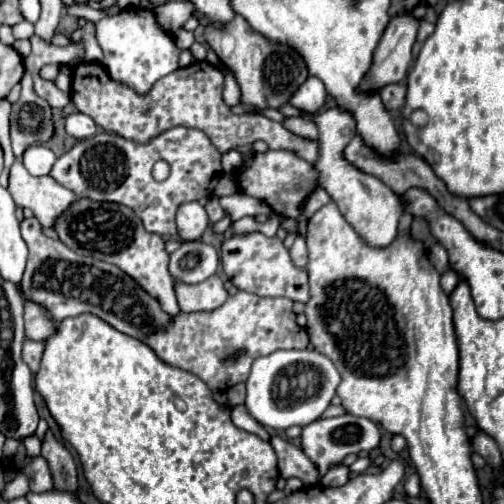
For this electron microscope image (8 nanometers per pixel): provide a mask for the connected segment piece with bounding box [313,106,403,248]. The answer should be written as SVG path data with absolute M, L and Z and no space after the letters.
M331 108L323 114L313 116L315 124L319 126L319 160L315 162L315 168L319 170L319 184L321 188L335 200L345 220L357 230L361 240L369 244L371 248L387 248L395 236L397 236L397 224L403 214L401 202L395 192L391 192L389 186L385 186L379 178L373 178L369 174L363 174L347 164L343 158L343 148L353 140L355 132L355 120L351 114L343 112L341 108Z

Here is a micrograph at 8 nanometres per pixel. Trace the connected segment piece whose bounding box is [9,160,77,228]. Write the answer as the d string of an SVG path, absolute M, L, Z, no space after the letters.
M19 160L11 166L9 186L15 204L31 208L43 228L55 228L55 220L77 200L75 192L63 188L51 176L31 176Z

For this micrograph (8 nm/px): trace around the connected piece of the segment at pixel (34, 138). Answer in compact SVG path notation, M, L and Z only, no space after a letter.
M31 74L21 80L21 96L11 112L11 142L15 156L21 156L33 142L45 142L53 136L51 106L33 90Z

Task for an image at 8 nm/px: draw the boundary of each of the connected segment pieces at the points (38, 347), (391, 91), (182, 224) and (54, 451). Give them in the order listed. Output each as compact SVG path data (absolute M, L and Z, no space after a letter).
M25 340L23 344L23 360L25 364L31 368L33 374L39 372L39 364L41 364L41 356L43 356L43 342L33 342L33 340Z
M387 84L387 88L381 90L381 98L387 110L399 110L405 104L405 84Z
M187 202L177 210L177 234L183 242L199 240L209 226L205 208L199 202Z
M51 430L45 432L45 438L41 442L41 456L47 458L47 462L51 466L55 488L59 488L59 490L75 490L75 486L77 486L77 470L75 470L73 456L53 436Z

